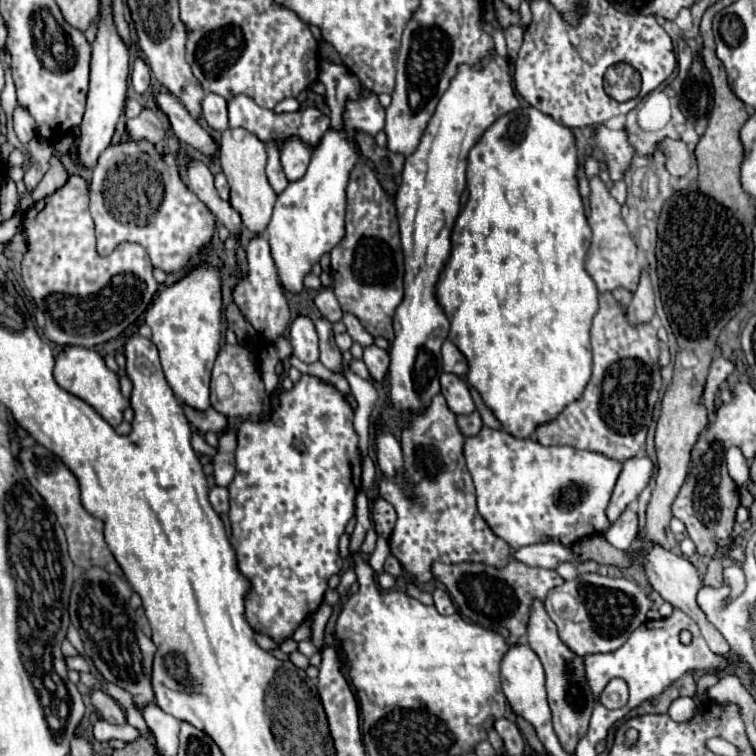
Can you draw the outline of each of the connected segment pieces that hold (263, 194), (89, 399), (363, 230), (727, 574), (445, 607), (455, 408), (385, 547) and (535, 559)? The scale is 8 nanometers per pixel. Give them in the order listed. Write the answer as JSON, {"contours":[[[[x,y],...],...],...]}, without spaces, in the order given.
{"contours":[[[[228,128],[220,138],[220,166],[230,184],[230,204],[242,214],[242,224],[262,234],[272,218],[272,208],[276,202],[276,192],[266,178],[266,144],[252,132],[244,128]]],[[[66,346],[56,358],[54,378],[60,388],[90,404],[110,426],[116,428],[122,422],[122,412],[128,406],[128,400],[120,392],[118,374],[106,366],[104,358],[96,350],[82,348],[82,346]]],[[[358,162],[350,172],[346,194],[348,230],[340,244],[330,252],[332,292],[336,294],[342,310],[354,314],[372,336],[384,336],[386,340],[392,340],[392,314],[404,298],[404,262],[394,198],[380,184],[376,172],[366,162]]],[[[730,564],[728,568],[724,568],[724,584],[728,584],[732,588],[732,594],[740,594],[742,586],[744,586],[744,572],[738,564]]],[[[436,588],[436,590],[432,592],[432,596],[434,596],[434,606],[436,606],[436,610],[438,610],[440,614],[448,616],[448,614],[454,614],[454,612],[456,612],[454,606],[452,606],[452,602],[450,602],[450,596],[448,596],[444,590]]],[[[442,374],[442,396],[446,398],[450,410],[454,414],[470,414],[474,410],[474,402],[468,390],[468,384],[456,374]]],[[[379,536],[376,542],[376,548],[369,558],[369,564],[380,575],[384,571],[384,562],[390,555],[390,546],[387,539]]],[[[542,542],[542,544],[530,544],[522,546],[514,552],[514,560],[526,564],[526,566],[540,566],[540,568],[556,568],[560,562],[568,560],[572,564],[578,564],[572,556],[572,550],[556,544],[556,542]]]]}

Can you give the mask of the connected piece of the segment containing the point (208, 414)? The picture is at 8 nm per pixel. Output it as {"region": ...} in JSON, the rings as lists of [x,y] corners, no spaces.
{"region":[[[182,404],[184,408],[184,414],[188,418],[188,422],[200,432],[200,434],[206,434],[206,432],[216,432],[216,434],[222,434],[228,426],[228,420],[224,414],[220,414],[218,410],[214,410],[212,406],[206,410],[206,412],[198,412],[186,404]]]}

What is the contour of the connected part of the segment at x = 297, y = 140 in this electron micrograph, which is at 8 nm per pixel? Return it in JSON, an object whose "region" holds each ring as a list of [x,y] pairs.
{"region":[[[290,136],[280,146],[280,162],[282,162],[284,174],[286,174],[286,178],[290,182],[302,178],[302,174],[308,168],[308,162],[310,162],[308,144],[300,136]]]}

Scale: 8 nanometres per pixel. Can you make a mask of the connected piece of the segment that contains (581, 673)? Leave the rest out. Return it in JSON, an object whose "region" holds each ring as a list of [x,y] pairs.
{"region":[[[534,598],[530,604],[530,616],[528,616],[528,644],[532,650],[538,654],[544,672],[546,672],[546,692],[548,692],[548,704],[552,710],[552,720],[554,720],[554,730],[560,738],[562,748],[568,754],[574,754],[574,746],[578,740],[586,734],[588,722],[596,704],[596,696],[590,690],[590,684],[586,680],[586,668],[584,668],[584,658],[572,652],[558,636],[556,624],[550,620],[550,616],[544,610],[544,604]]]}

